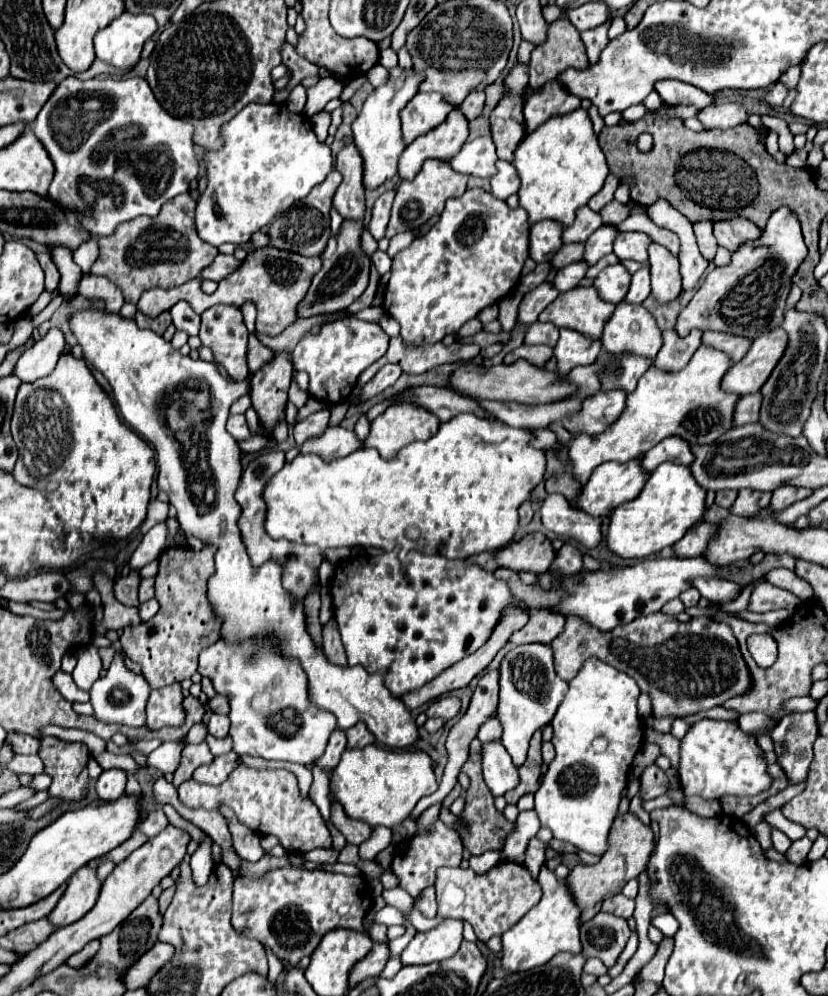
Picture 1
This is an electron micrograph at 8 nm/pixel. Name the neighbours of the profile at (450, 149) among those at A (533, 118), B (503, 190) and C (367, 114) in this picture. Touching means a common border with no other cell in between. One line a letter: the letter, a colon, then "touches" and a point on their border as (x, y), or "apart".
A: apart
B: apart
C: touches (399, 158)

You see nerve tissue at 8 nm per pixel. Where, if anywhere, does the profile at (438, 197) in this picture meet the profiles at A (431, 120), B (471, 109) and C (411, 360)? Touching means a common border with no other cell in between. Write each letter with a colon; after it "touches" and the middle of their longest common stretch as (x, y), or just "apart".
A: apart
B: apart
C: apart

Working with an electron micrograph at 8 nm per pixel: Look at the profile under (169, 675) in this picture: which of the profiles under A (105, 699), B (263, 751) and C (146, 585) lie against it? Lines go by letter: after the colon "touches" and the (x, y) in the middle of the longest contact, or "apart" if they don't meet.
A: touches (147, 680)
B: touches (201, 650)
C: touches (154, 587)

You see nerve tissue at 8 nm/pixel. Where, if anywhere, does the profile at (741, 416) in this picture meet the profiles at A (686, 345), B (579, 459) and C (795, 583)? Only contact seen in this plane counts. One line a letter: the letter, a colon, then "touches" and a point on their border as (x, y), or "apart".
A: apart
B: touches (732, 412)
C: apart

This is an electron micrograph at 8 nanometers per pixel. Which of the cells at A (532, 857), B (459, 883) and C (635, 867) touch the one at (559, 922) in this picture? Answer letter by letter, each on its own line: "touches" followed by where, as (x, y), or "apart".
A: touches (539, 870)
B: touches (530, 909)
C: touches (574, 901)

